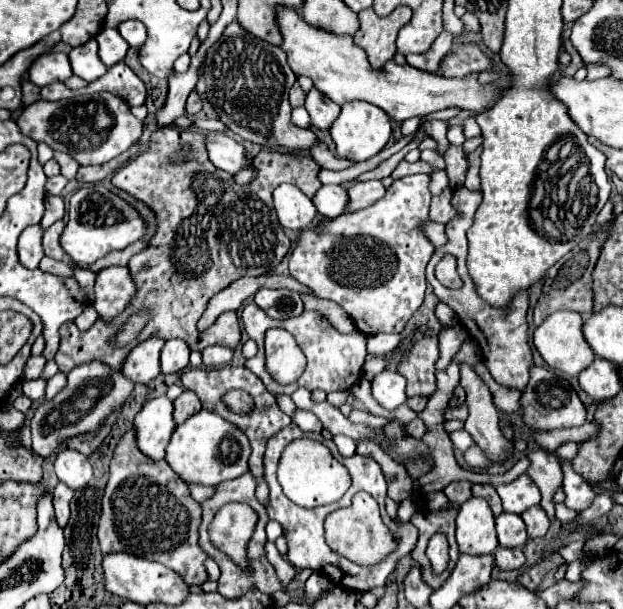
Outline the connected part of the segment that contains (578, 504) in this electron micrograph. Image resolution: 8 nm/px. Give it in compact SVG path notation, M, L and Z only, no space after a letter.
M559 459L559 461L563 465L563 473L565 473L565 479L563 479L563 491L567 495L565 505L571 507L571 509L575 509L575 511L587 509L593 503L593 499L597 497L595 489L573 471L571 463L567 463L563 459Z

